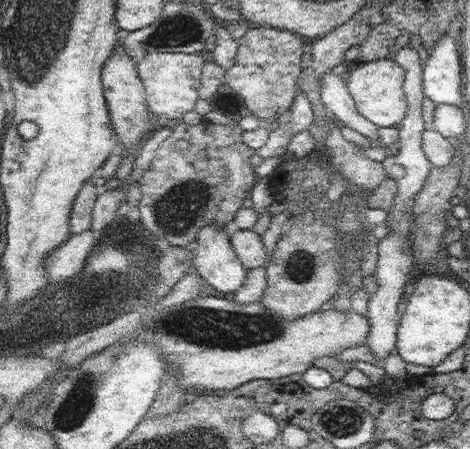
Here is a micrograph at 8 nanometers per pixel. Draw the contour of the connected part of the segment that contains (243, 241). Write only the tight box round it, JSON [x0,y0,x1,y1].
[230,229,268,270]

